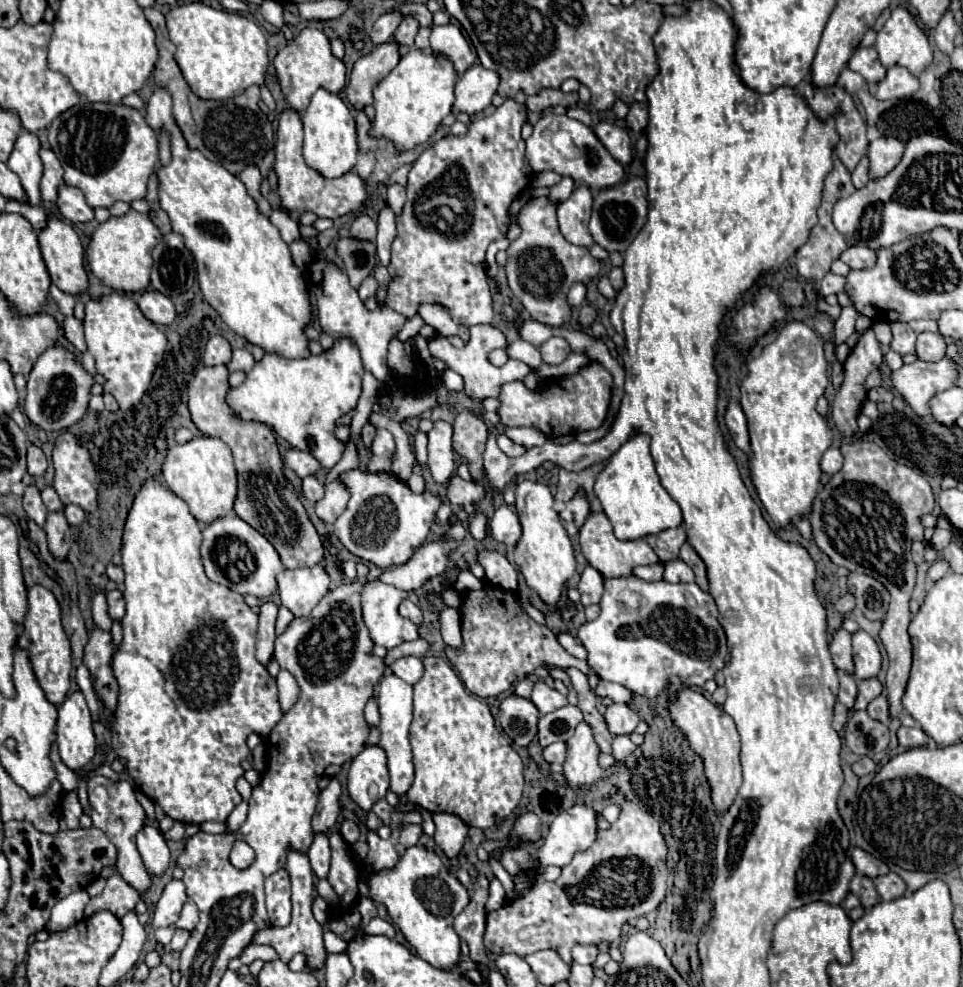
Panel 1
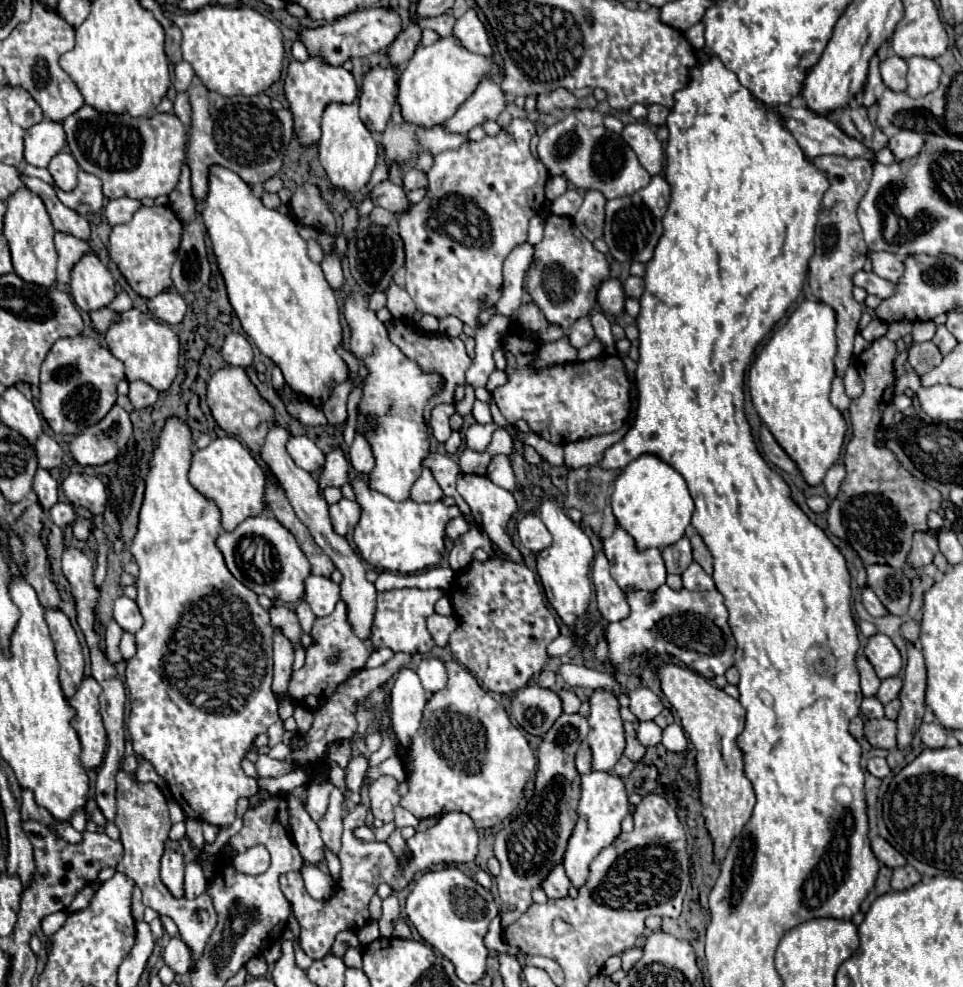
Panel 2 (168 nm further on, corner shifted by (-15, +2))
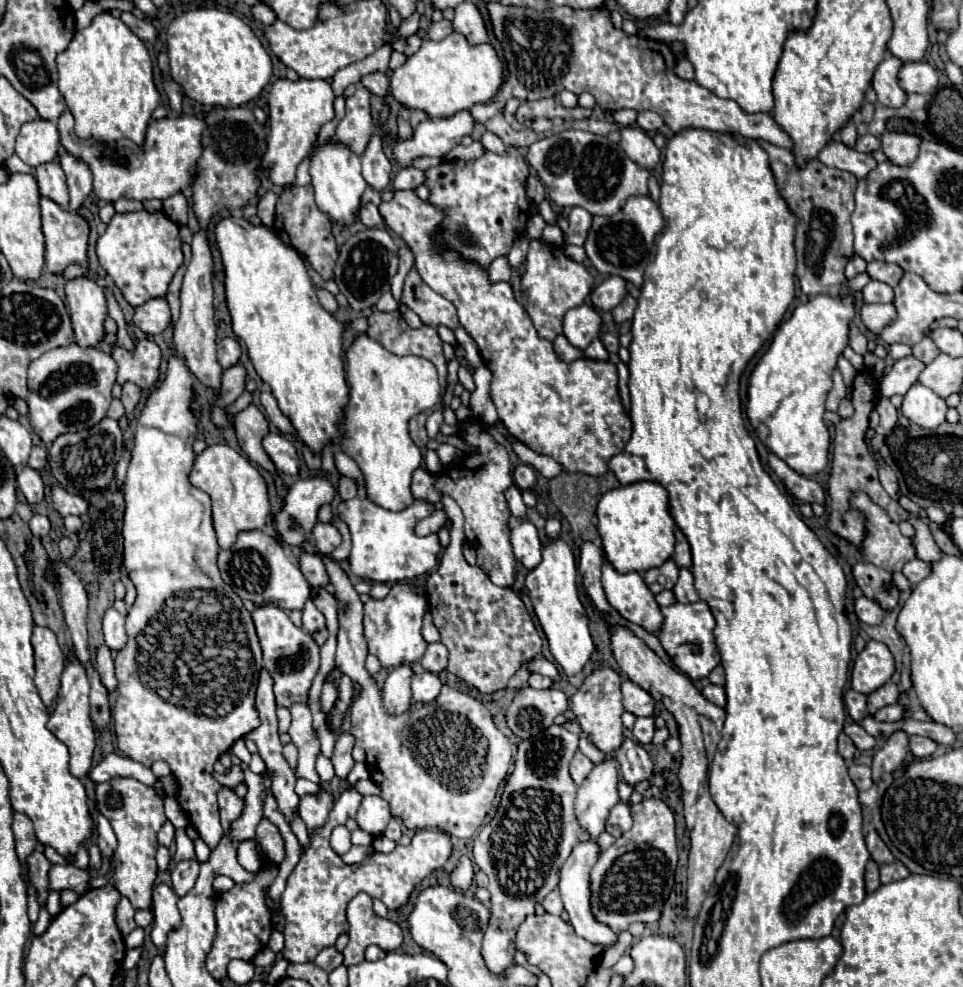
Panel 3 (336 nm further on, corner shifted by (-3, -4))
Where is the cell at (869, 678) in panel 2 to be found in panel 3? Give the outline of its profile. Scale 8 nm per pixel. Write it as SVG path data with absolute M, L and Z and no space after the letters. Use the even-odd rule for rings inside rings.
M848 689L844 693L844 705L846 705L850 717L856 723L860 721L860 717L866 717L868 715L868 711L866 711L866 695L862 695L862 693L854 691L854 689Z

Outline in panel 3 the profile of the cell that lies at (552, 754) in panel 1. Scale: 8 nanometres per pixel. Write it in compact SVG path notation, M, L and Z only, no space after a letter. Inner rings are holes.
M576 751L572 763L570 763L570 775L574 779L576 785L580 785L584 781L584 777L594 769L594 763L582 753L582 751Z

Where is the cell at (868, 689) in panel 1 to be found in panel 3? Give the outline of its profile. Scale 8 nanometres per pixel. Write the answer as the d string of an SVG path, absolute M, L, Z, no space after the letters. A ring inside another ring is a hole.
M892 681L884 683L882 687L878 687L876 691L872 691L872 693L868 695L868 713L874 715L874 713L876 713L878 709L882 709L882 707L898 703L898 697L900 697L900 689L898 689Z

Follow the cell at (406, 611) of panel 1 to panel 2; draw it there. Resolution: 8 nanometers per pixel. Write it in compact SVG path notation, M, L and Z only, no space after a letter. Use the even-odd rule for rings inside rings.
M438 613L428 617L428 631L432 633L438 647L448 645L448 637L454 629L456 629L456 619L454 617L444 617L444 615L438 615Z

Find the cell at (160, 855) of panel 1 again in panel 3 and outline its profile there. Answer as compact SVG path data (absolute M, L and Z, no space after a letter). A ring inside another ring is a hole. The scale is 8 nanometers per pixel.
M158 883L154 887L154 903L152 903L152 913L154 913L154 925L152 925L152 941L164 953L166 945L166 935L168 931L180 927L180 913L178 913L178 897L172 891L172 887Z

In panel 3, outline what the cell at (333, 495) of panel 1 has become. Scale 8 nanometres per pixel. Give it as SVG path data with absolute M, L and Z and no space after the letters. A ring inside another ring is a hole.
M318 521L312 529L312 539L316 543L316 549L322 553L322 555L330 555L338 545L340 545L340 533L338 529L332 525L332 523L322 523Z

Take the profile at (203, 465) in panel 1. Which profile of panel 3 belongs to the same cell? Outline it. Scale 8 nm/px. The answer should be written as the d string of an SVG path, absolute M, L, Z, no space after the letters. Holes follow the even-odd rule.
M210 445L194 459L194 467L190 471L190 483L212 499L212 515L216 519L216 535L218 545L222 549L228 549L232 541L236 541L236 533L248 531L248 529L262 529L266 523L266 517L270 513L270 501L268 501L268 489L258 473L256 467L250 465L250 461L236 453L228 445Z

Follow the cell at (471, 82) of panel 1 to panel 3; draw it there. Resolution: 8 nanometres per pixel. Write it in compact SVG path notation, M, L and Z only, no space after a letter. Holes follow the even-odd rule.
M468 109L454 113L450 119L428 119L422 121L416 129L412 139L398 141L394 147L394 157L402 167L412 165L412 159L420 155L428 157L442 157L452 147L460 143L464 135L470 135L474 131L474 117Z

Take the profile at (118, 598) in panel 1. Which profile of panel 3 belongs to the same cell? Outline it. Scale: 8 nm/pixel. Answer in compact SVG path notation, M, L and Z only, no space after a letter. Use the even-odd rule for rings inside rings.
M110 607L106 613L104 613L104 639L106 639L106 645L110 649L122 649L126 645L126 629L124 629L124 615L118 613L114 607Z

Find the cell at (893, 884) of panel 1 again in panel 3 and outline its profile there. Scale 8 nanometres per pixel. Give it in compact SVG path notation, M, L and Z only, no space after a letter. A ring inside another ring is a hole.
M900 861L880 865L880 881L882 881L882 885L888 885L892 881L900 881L900 879L906 879L906 877L910 877L910 871Z

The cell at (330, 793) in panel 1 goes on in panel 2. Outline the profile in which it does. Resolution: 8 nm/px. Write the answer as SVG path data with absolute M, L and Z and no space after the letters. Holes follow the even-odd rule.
M358 755L358 757L352 757L352 759L350 759L350 763L348 763L348 767L346 767L346 785L348 785L350 791L360 791L366 769L368 769L366 757Z

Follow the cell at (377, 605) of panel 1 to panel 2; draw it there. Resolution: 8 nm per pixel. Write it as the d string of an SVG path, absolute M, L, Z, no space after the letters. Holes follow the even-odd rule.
M417 588L392 589L378 593L378 609L372 627L374 647L388 647L394 653L430 653L434 647L432 635L428 633L426 619L434 613L435 603L446 595L441 589L421 590Z

